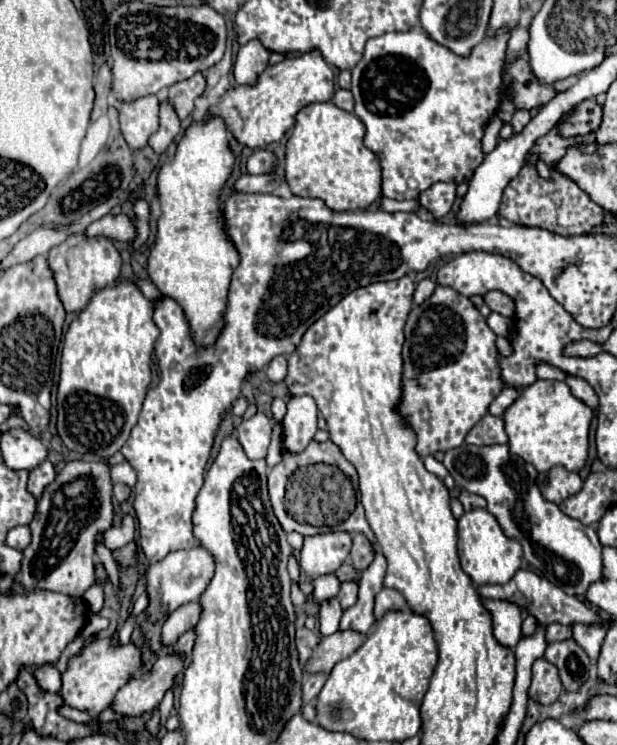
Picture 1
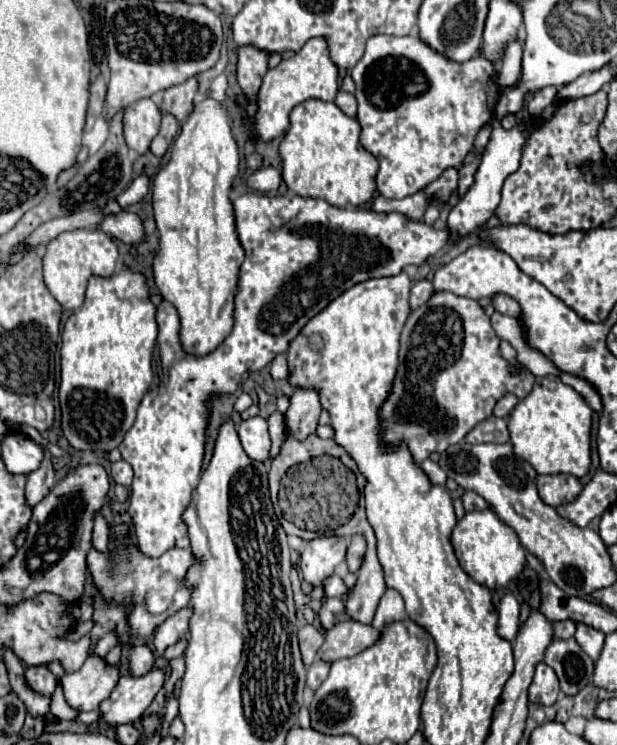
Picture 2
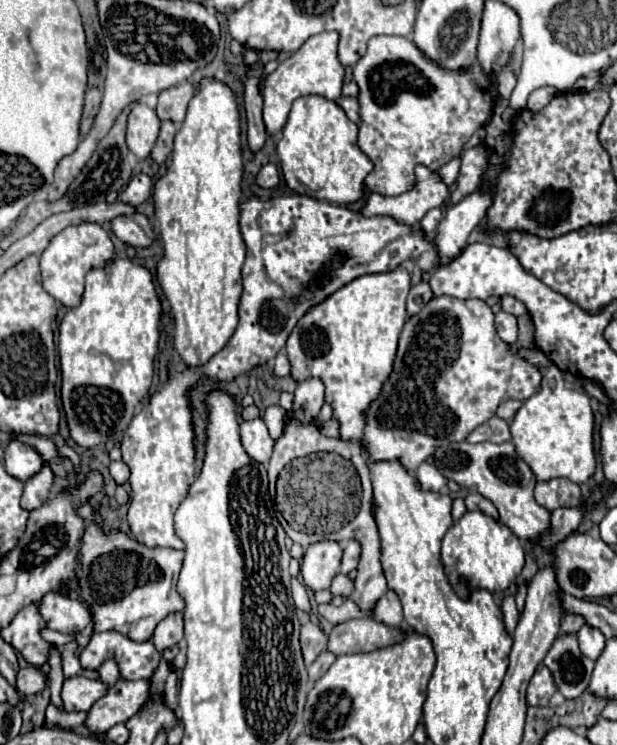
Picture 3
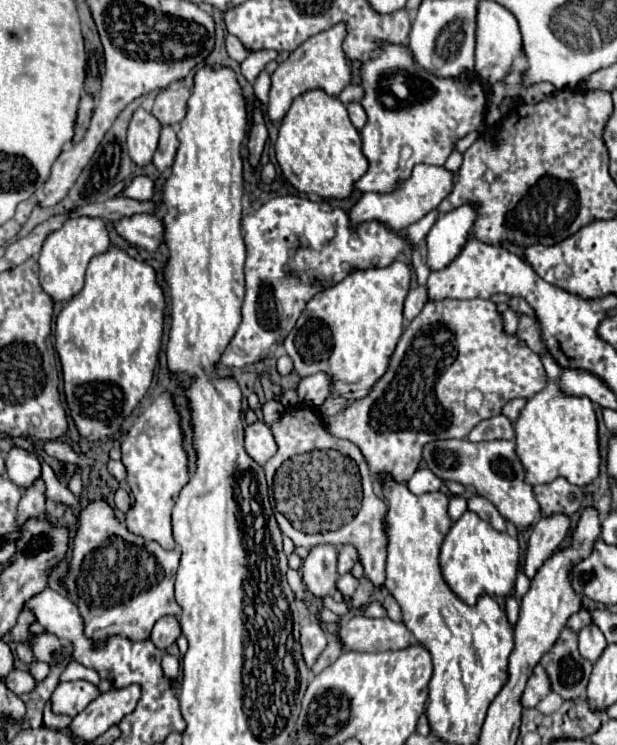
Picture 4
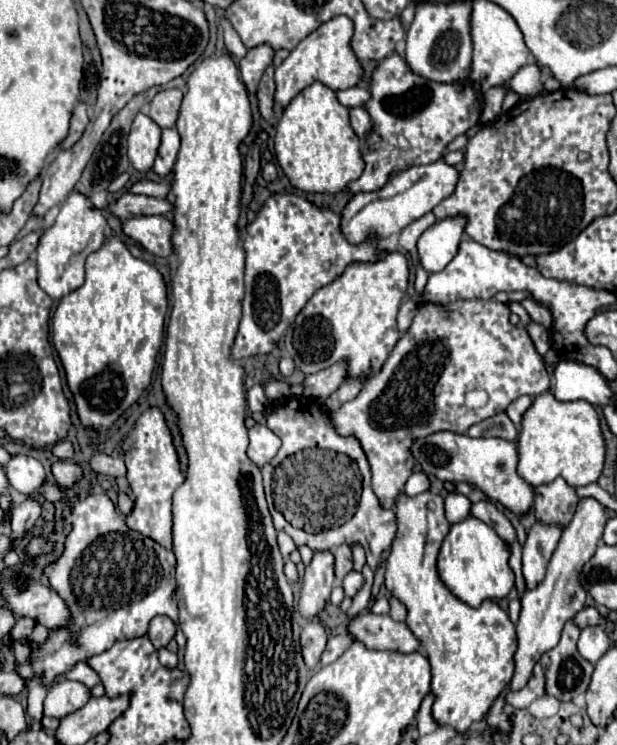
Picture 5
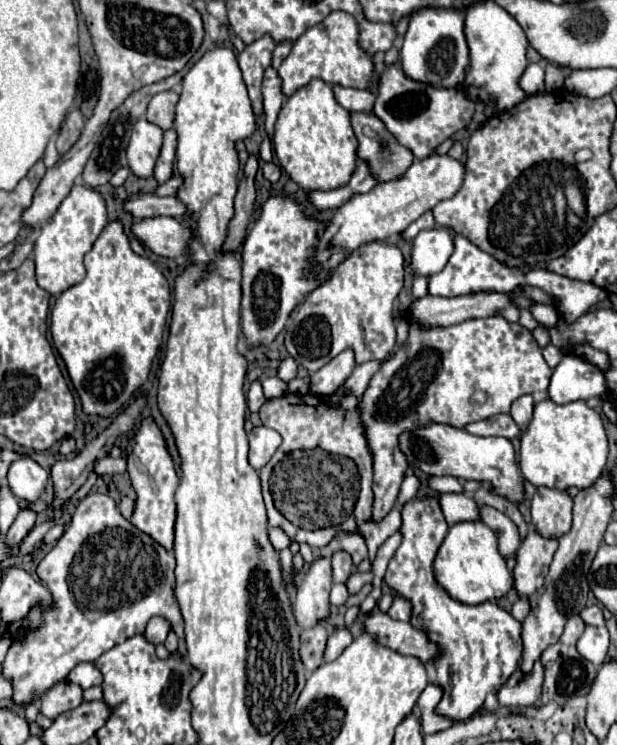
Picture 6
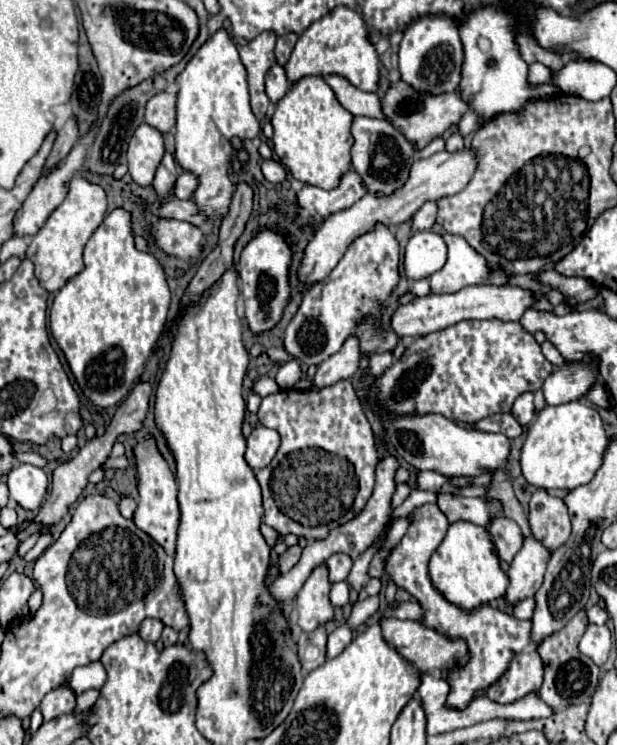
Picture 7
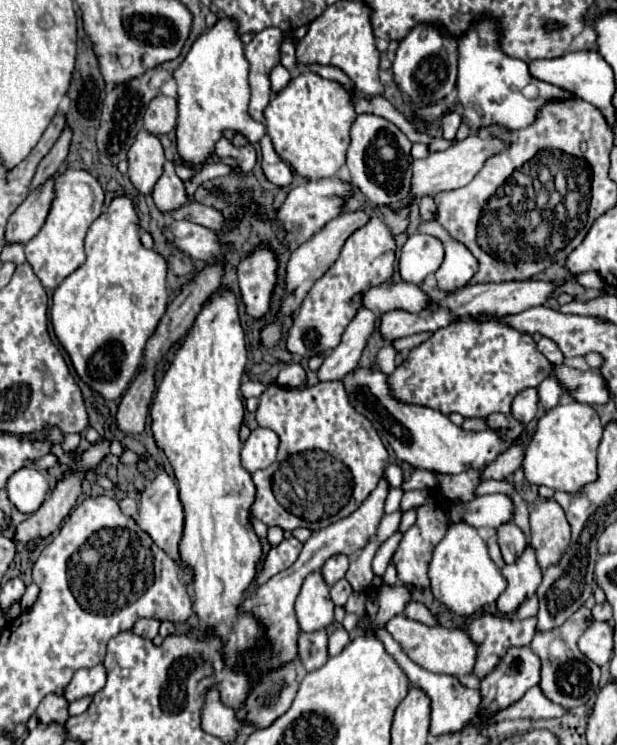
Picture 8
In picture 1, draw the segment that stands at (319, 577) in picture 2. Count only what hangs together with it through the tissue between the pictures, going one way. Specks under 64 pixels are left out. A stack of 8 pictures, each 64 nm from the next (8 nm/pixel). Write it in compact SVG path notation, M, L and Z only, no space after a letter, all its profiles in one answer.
M326 532L304 538L300 552L300 568L310 580L336 572L348 558L352 536L348 532Z

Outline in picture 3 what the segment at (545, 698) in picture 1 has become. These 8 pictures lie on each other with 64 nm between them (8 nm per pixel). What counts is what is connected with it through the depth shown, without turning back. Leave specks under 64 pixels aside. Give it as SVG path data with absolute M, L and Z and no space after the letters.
M540 664L526 690L528 706L546 706L554 692L556 692L556 684L552 680L552 674L548 672L548 668L544 668L544 664Z

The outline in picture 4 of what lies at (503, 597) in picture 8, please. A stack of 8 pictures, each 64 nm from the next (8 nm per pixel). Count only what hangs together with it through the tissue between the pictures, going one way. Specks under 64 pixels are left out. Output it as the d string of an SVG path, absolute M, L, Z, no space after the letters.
M548 516L534 522L526 556L524 556L524 574L532 580L538 568L552 556L552 552L562 544L566 534L570 532L568 516Z

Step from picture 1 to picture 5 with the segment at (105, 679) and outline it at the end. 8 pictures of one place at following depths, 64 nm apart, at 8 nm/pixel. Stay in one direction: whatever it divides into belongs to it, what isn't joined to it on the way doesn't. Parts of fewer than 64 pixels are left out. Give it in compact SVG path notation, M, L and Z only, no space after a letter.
M58 680L44 700L44 716L60 718L68 712L76 712L76 708L82 708L90 700L90 690L82 682L72 680Z

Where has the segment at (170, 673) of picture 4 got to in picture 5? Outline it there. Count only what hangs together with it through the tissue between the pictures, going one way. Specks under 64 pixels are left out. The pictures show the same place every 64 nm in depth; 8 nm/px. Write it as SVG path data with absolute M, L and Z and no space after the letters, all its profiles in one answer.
M160 648L157 650L158 658L161 664L166 668L175 668L178 664L178 657L176 653L170 652L167 648Z

